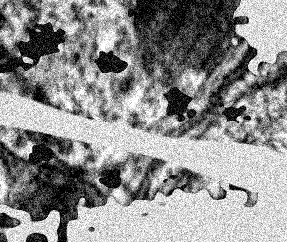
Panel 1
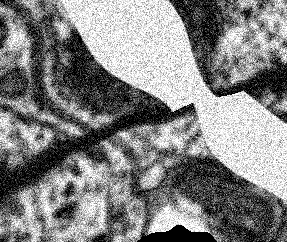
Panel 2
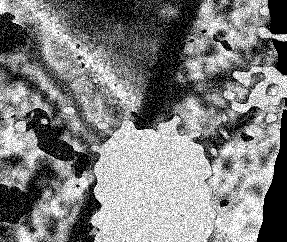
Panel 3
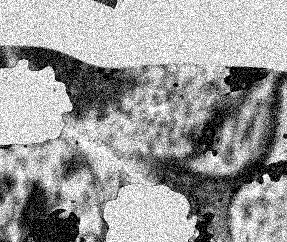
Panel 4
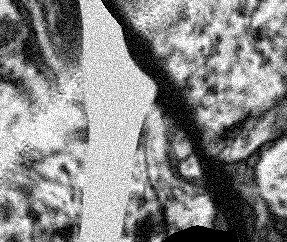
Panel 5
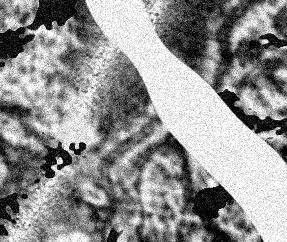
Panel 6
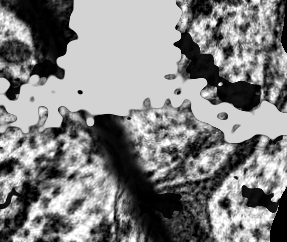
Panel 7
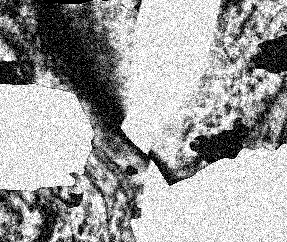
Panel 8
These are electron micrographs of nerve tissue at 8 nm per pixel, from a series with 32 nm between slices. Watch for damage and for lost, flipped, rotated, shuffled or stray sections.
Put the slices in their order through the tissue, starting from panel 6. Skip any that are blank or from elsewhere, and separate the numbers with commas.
6, 8, 7, 3, 4, 2, 1, 5

